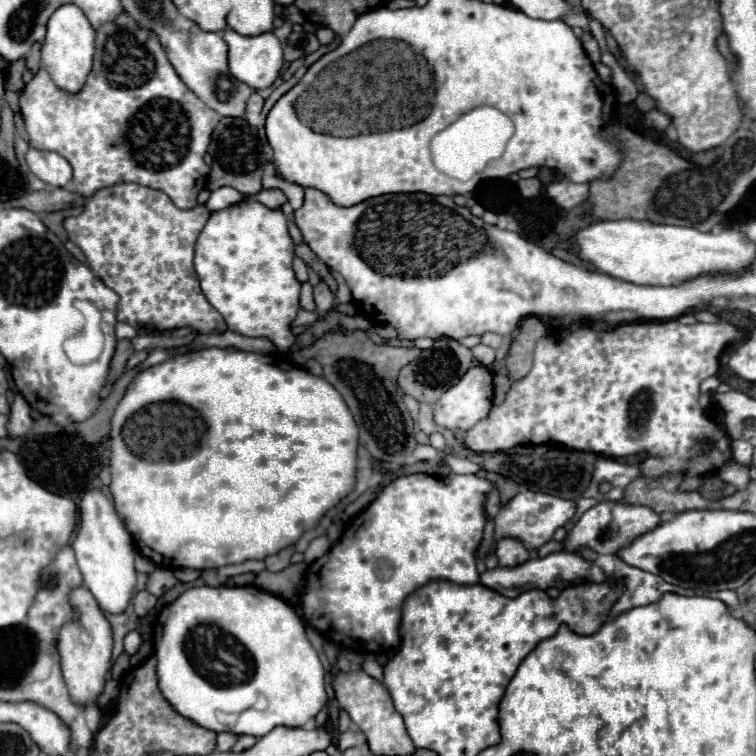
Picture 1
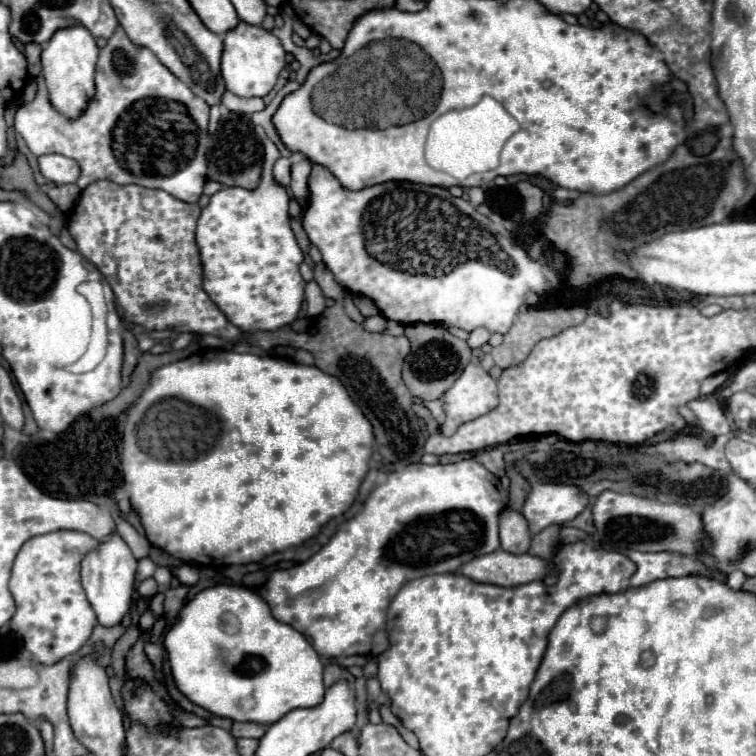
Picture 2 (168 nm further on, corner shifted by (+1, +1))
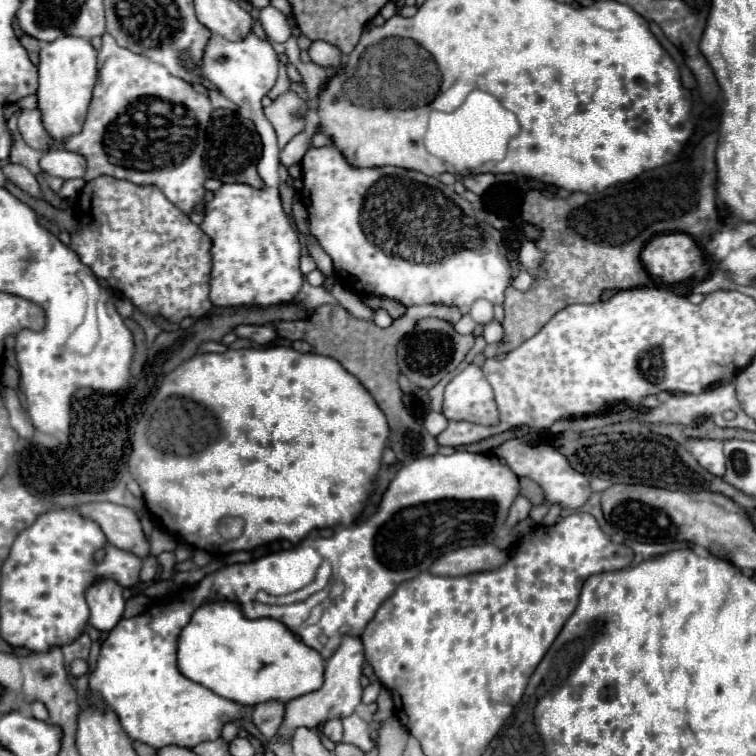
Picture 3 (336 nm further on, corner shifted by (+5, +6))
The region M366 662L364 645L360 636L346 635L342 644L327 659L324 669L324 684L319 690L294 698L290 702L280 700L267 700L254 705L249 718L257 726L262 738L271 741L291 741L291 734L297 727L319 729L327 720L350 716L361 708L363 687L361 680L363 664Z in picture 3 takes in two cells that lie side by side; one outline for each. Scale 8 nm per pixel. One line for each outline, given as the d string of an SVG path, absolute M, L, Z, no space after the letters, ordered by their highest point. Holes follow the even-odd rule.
M346 635L343 637L342 644L325 663L323 686L319 690L286 702L284 722L276 740L291 741L291 734L297 727L319 729L327 720L340 719L350 716L353 712L358 712L357 706L360 708L363 706L361 696L364 688L361 687L360 678L365 662L366 655L364 655L364 645L360 636Z
M267 700L254 705L249 718L257 726L262 738L271 741L276 739L284 722L286 702Z

